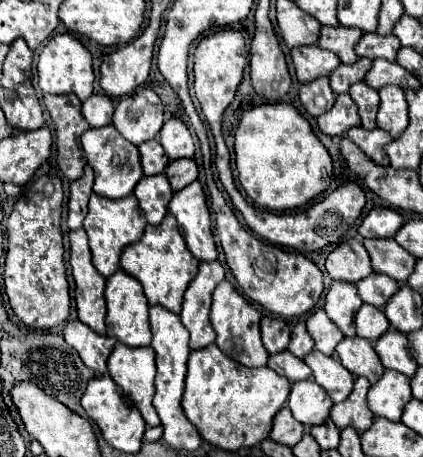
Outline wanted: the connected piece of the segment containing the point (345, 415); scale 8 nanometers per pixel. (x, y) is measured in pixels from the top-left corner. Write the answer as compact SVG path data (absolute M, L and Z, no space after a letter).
M356 377L354 391L350 393L350 397L332 407L330 417L332 417L332 421L336 423L338 429L354 427L358 433L362 433L372 425L374 415L366 405L368 389L370 389L370 383L364 377Z

